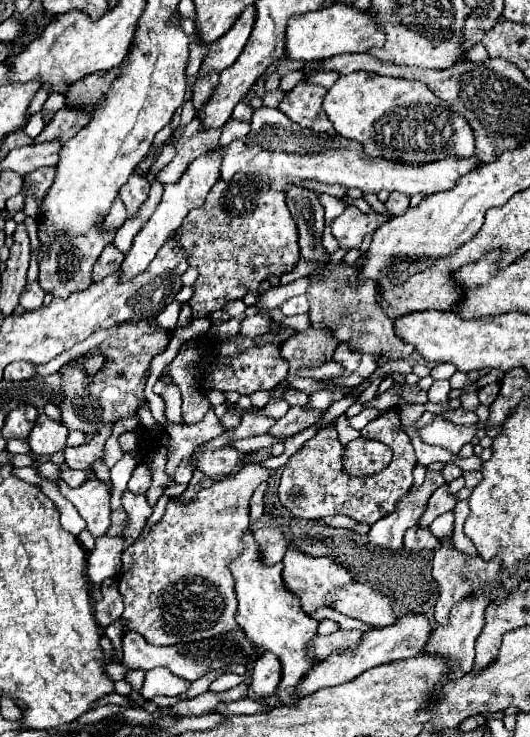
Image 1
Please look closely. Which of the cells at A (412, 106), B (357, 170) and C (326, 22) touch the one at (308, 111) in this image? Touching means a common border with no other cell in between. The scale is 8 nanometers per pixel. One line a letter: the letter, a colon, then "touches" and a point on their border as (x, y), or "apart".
A: touches (325, 112)
B: touches (301, 124)
C: apart

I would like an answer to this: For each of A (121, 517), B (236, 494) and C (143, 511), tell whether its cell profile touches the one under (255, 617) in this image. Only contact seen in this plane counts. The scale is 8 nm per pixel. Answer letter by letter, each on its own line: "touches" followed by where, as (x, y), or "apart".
A: apart
B: touches (234, 578)
C: apart

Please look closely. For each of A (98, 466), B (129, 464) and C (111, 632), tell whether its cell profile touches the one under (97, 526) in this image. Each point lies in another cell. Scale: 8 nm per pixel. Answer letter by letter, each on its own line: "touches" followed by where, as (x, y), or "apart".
A: touches (102, 481)
B: touches (110, 501)
C: apart

